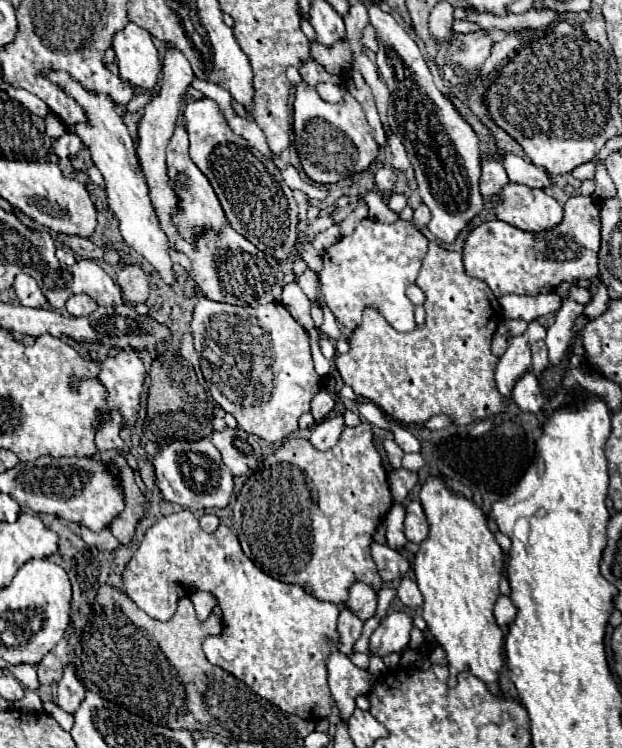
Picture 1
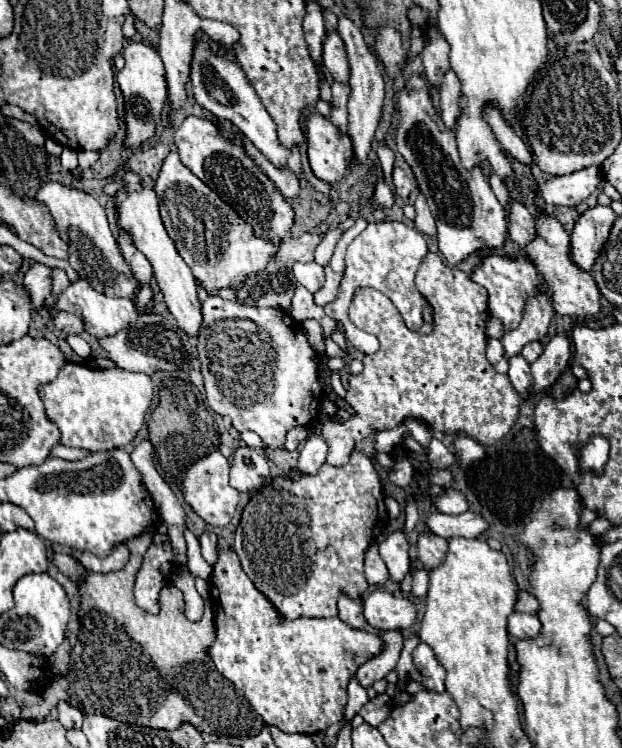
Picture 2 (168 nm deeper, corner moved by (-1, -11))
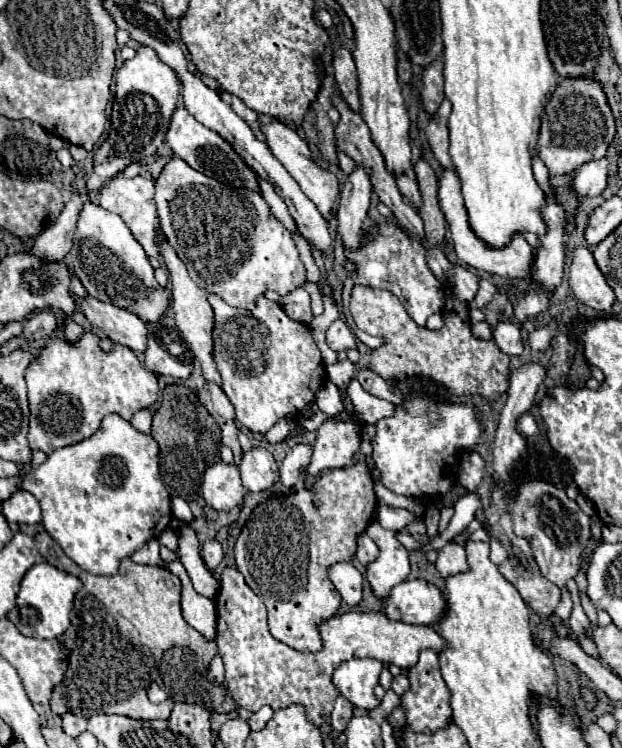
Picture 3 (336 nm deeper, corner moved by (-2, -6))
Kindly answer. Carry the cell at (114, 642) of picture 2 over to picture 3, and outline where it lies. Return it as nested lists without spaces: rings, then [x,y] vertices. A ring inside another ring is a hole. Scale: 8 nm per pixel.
[[[46,533],[36,535],[36,545],[48,563],[60,567],[60,571],[68,571],[82,581],[82,589],[76,593],[76,615],[82,621],[82,643],[80,655],[70,655],[68,671],[60,685],[54,687],[50,707],[54,713],[62,715],[72,711],[74,715],[90,717],[94,713],[116,713],[132,719],[168,719],[174,703],[200,703],[202,707],[218,713],[232,713],[238,709],[236,701],[230,695],[226,685],[212,683],[208,679],[208,667],[212,659],[218,655],[216,641],[204,639],[194,627],[190,627],[180,611],[180,581],[176,575],[162,567],[138,565],[130,557],[124,557],[116,575],[92,575],[80,569],[68,555],[64,555],[62,547]],[[156,681],[160,689],[168,693],[164,703],[152,703],[148,699],[148,689]]]

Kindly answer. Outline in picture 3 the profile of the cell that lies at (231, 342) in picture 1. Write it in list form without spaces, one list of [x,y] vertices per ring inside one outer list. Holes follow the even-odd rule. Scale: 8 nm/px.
[[[208,295],[208,301],[210,301],[212,309],[214,309],[214,331],[212,331],[214,353],[212,353],[212,355],[214,355],[214,359],[216,359],[216,367],[218,367],[220,377],[222,377],[222,391],[226,393],[226,397],[230,399],[230,403],[234,405],[238,423],[240,423],[242,427],[246,427],[248,431],[252,431],[252,433],[262,433],[262,435],[264,435],[264,433],[266,433],[272,425],[276,425],[280,419],[298,419],[298,417],[304,413],[304,407],[310,407],[310,405],[314,403],[316,391],[318,391],[320,385],[324,383],[324,373],[326,373],[326,371],[324,371],[322,357],[320,357],[320,351],[318,351],[318,347],[316,347],[316,343],[314,343],[314,337],[312,337],[310,327],[304,325],[304,323],[292,321],[292,319],[282,311],[282,307],[280,307],[276,301],[268,301],[266,297],[256,299],[256,303],[254,303],[252,309],[232,307],[232,305],[228,305],[228,303],[226,303],[222,297],[218,297],[218,295]]]

